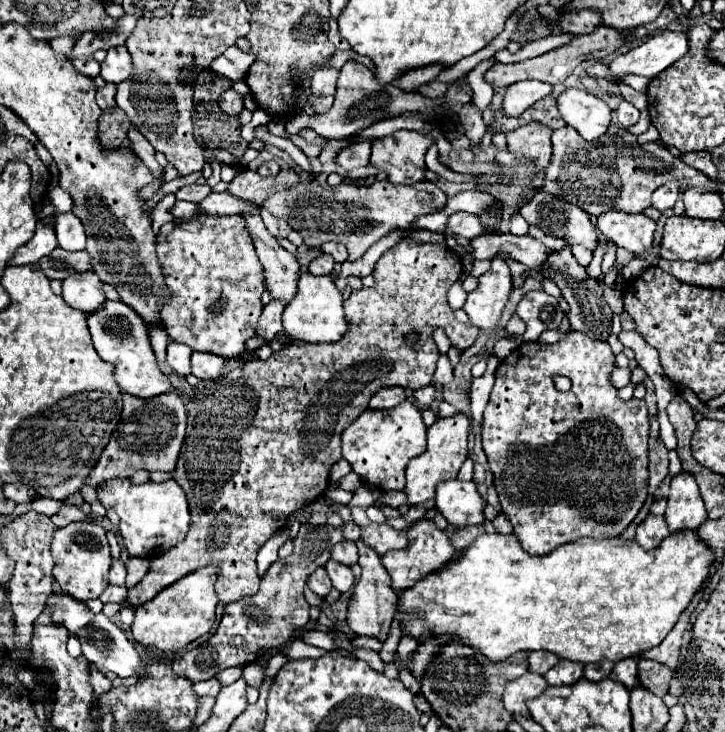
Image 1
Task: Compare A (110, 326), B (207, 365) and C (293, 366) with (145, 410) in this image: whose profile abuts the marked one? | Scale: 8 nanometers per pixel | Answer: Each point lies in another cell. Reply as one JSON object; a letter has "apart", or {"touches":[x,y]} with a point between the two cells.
{"A":{"touches":[146,398]},"B":"apart","C":{"touches":[183,438]}}

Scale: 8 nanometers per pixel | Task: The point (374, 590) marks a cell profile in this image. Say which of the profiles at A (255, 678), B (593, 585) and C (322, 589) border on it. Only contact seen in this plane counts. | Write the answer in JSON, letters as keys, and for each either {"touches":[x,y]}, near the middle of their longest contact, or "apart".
{"A":"apart","B":{"touches":[395,601]},"C":"apart"}

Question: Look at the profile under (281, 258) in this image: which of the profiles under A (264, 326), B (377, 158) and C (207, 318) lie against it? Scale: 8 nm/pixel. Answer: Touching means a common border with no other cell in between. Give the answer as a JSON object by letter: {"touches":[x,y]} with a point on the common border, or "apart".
{"A":{"touches":[278,302]},"B":"apart","C":{"touches":[254,249]}}

